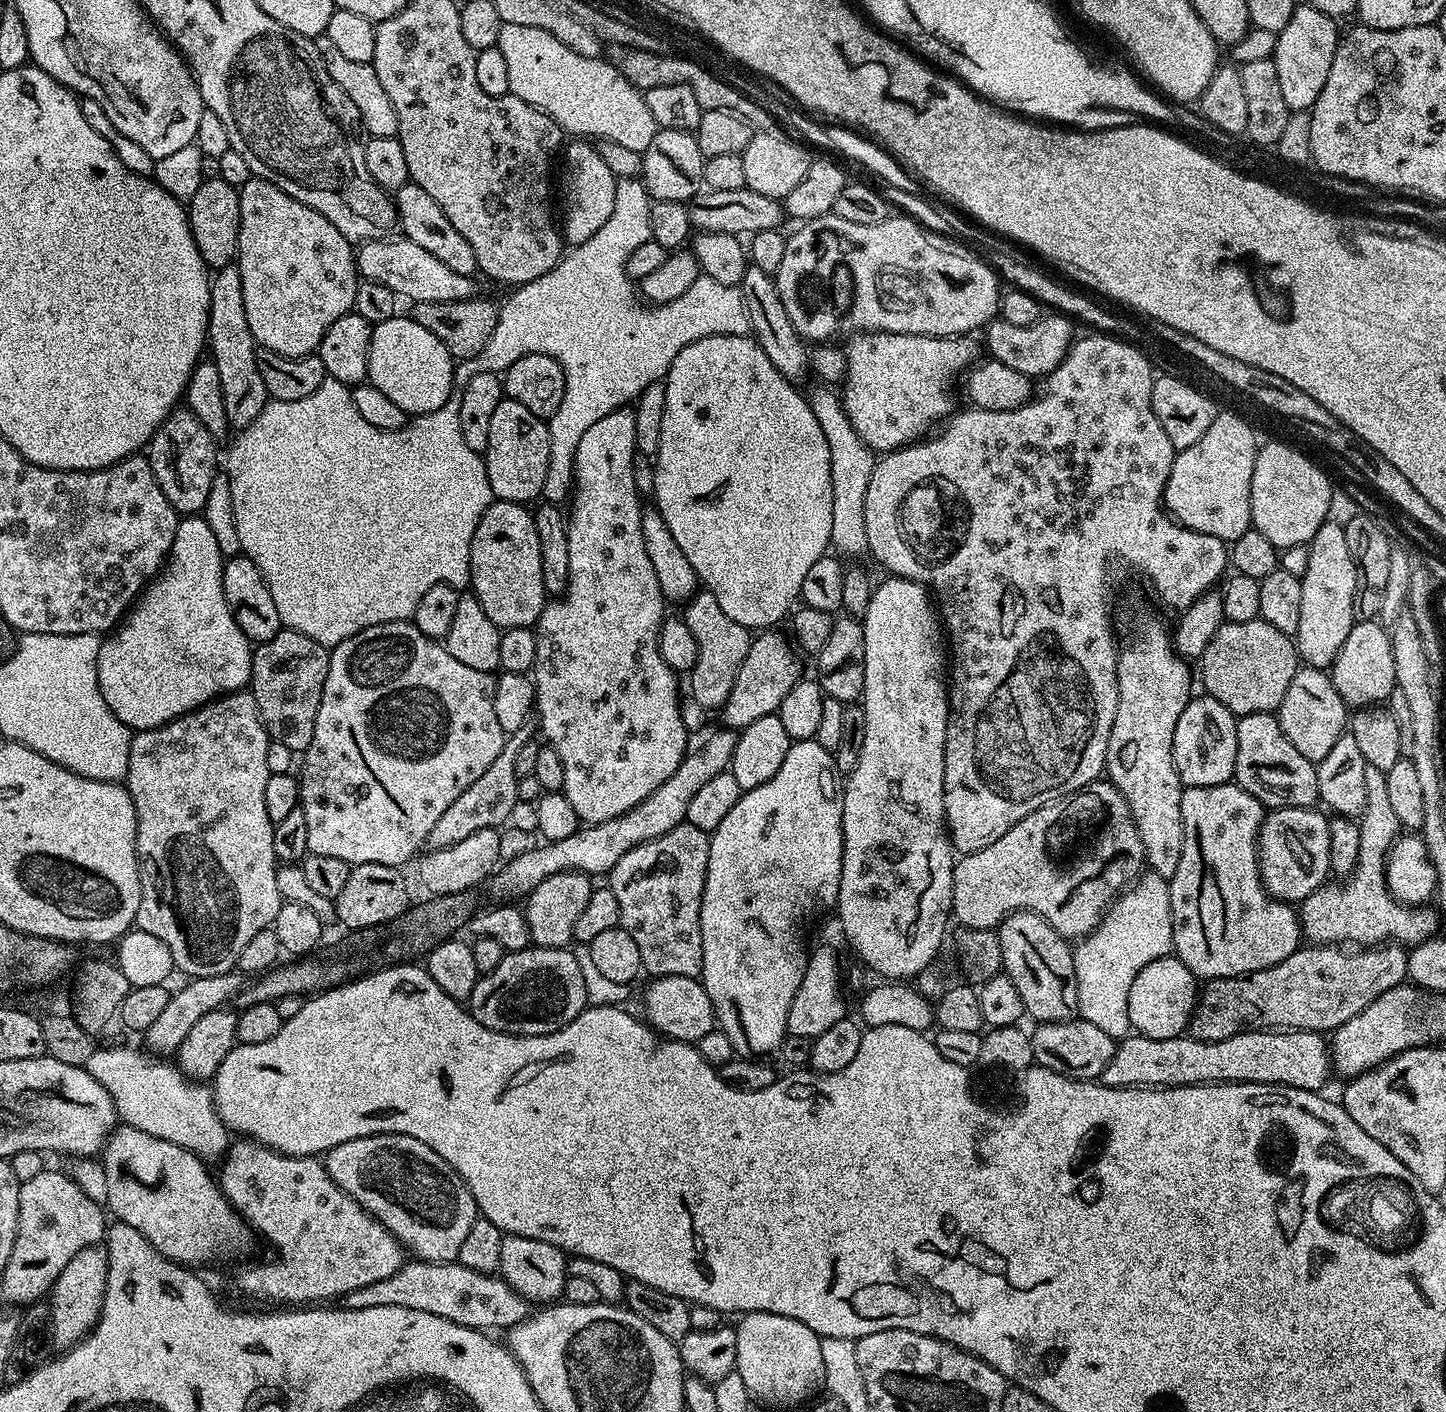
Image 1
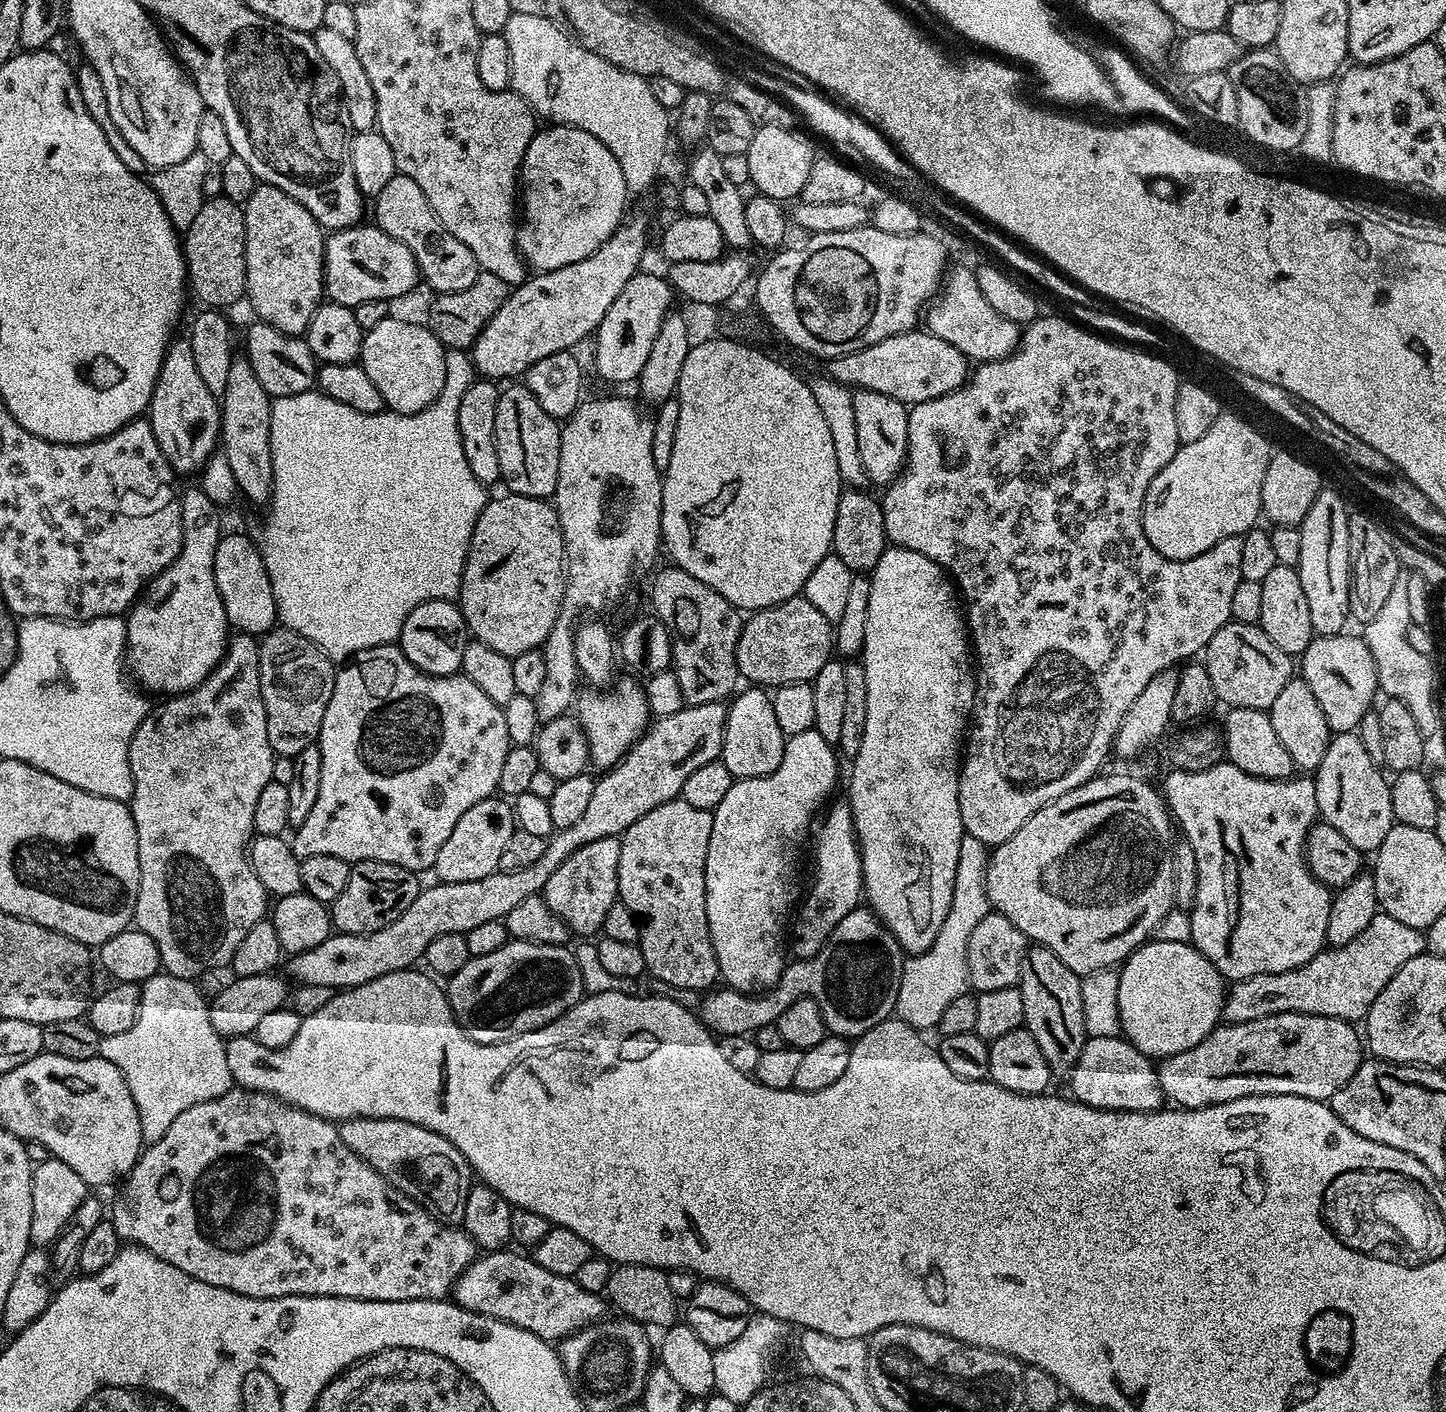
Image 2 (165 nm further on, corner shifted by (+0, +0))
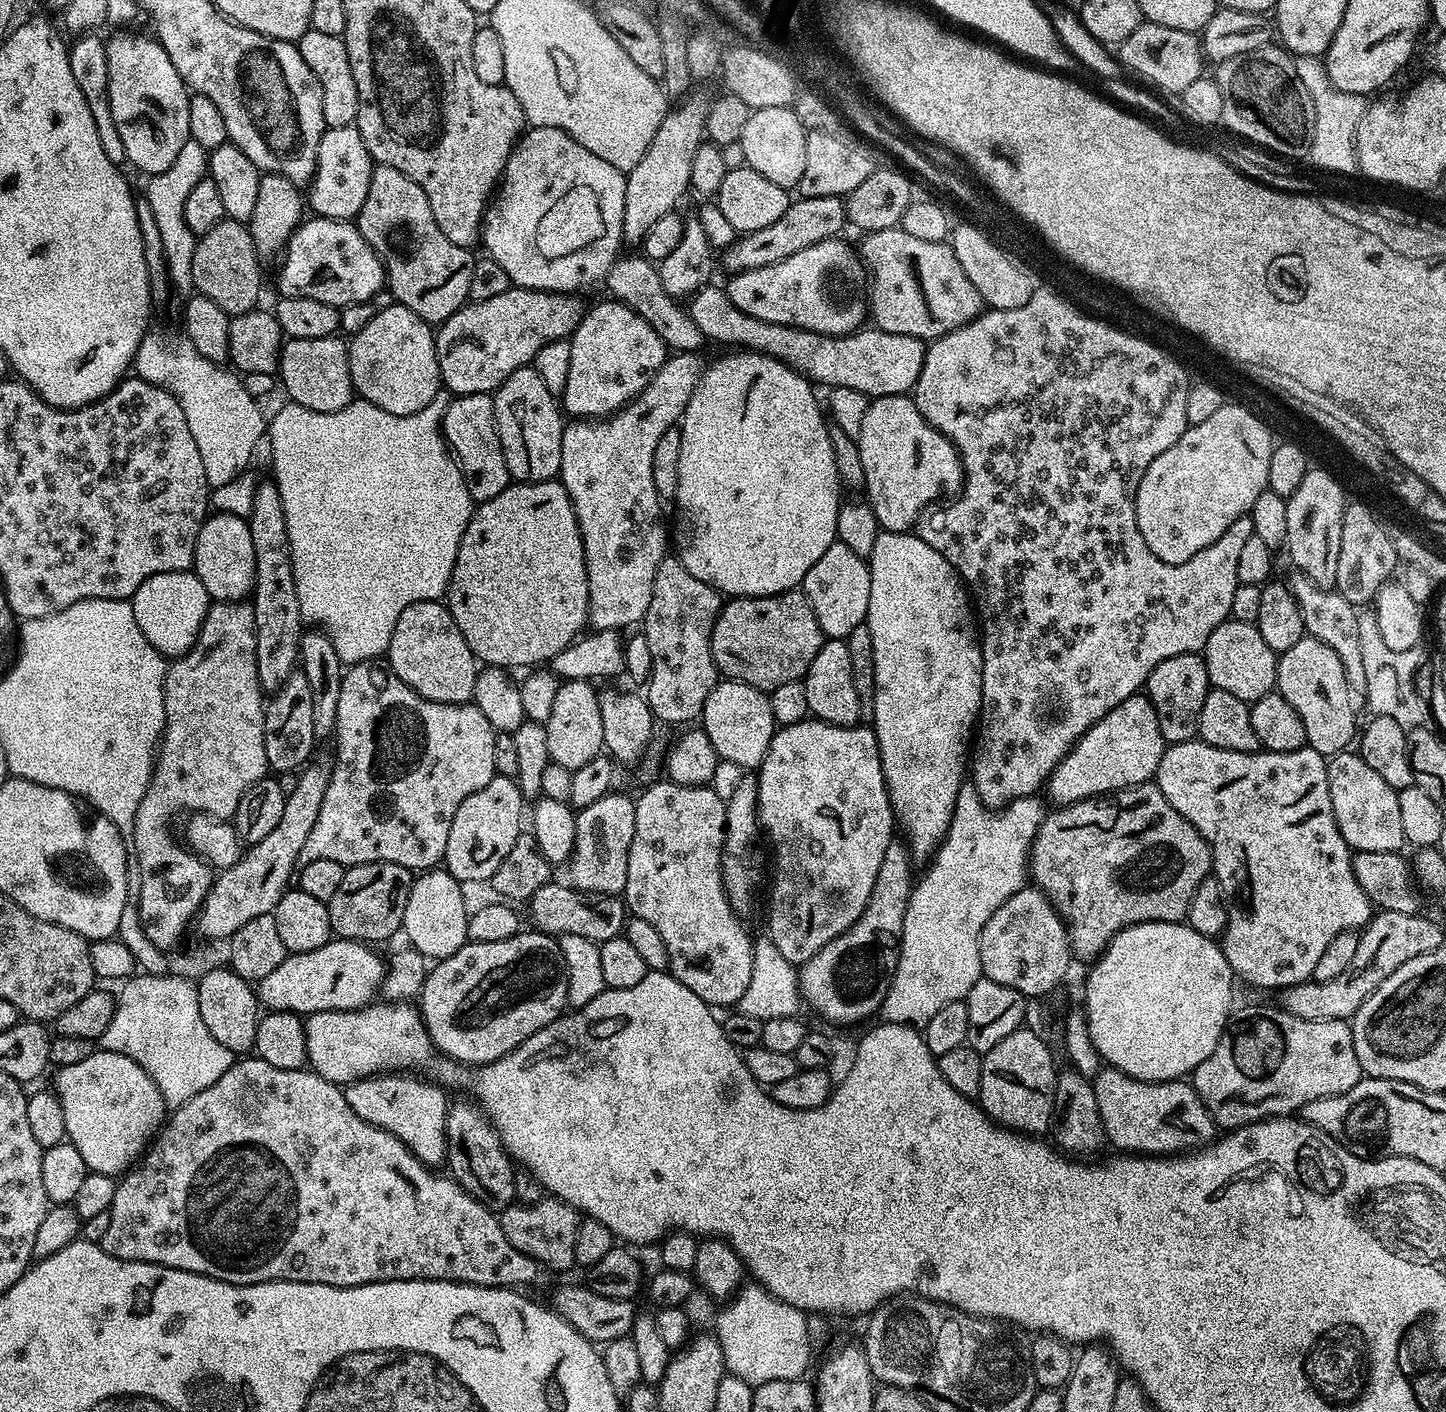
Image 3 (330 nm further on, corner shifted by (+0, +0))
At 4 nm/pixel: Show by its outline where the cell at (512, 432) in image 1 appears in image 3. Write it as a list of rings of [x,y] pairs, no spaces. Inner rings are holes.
[[[529,366],[514,370],[514,374],[510,374],[510,378],[506,378],[506,382],[496,389],[492,405],[509,477],[522,484],[557,479],[562,462],[562,434],[566,420],[557,397],[546,390],[535,368]]]

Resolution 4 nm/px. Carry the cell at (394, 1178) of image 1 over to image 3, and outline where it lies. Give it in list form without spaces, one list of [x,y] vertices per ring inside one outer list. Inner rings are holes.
[[[400,1072],[364,1076],[353,1084],[343,1085],[344,1097],[358,1118],[394,1134],[394,1138],[405,1144],[424,1164],[440,1166],[448,1158],[446,1118],[450,1096],[439,1083],[431,1084],[420,1076],[423,1075]]]

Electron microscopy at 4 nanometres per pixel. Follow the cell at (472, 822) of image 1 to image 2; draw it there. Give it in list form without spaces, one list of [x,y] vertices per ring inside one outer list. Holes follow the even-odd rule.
[[[596,396],[593,400],[588,398],[581,399],[577,408],[575,408],[568,419],[563,421],[560,429],[560,453],[558,454],[558,482],[556,483],[556,494],[554,503],[556,513],[558,514],[558,526],[560,527],[559,541],[564,545],[564,601],[560,607],[558,618],[546,634],[542,651],[546,658],[546,675],[542,681],[542,686],[538,694],[534,697],[538,706],[538,718],[540,721],[553,720],[559,716],[567,716],[573,711],[574,705],[578,699],[576,692],[576,683],[581,683],[582,677],[578,670],[578,662],[574,658],[574,638],[576,637],[576,625],[585,614],[604,614],[607,608],[612,608],[628,592],[628,587],[632,584],[632,579],[639,572],[644,572],[656,560],[656,555],[662,552],[662,537],[660,534],[660,519],[662,518],[662,486],[664,485],[662,474],[658,466],[654,466],[654,454],[650,451],[650,442],[654,442],[654,430],[652,429],[652,420],[644,417],[644,412],[632,400],[627,400],[624,396]]]

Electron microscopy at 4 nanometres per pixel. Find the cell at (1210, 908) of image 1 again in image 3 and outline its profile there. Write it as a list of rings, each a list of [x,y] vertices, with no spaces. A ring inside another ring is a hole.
[[[1187,740],[1181,744],[1167,745],[1158,762],[1158,770],[1154,777],[1157,788],[1162,790],[1166,802],[1202,834],[1202,838],[1208,843],[1208,849],[1212,851],[1212,872],[1218,878],[1218,882],[1224,891],[1224,902],[1228,905],[1228,921],[1224,927],[1222,947],[1226,962],[1232,967],[1233,977],[1245,980],[1256,988],[1277,988],[1283,990],[1302,984],[1305,980],[1312,979],[1314,965],[1318,958],[1322,958],[1326,946],[1330,946],[1331,940],[1338,938],[1343,932],[1356,932],[1363,929],[1364,925],[1374,915],[1374,905],[1370,898],[1358,886],[1358,878],[1354,878],[1352,869],[1353,849],[1342,838],[1342,834],[1336,825],[1334,818],[1334,806],[1330,802],[1330,782],[1328,781],[1328,760],[1322,754],[1318,754],[1313,748],[1303,747],[1296,752],[1235,752],[1234,750],[1222,750],[1218,746],[1210,746],[1205,740]]]

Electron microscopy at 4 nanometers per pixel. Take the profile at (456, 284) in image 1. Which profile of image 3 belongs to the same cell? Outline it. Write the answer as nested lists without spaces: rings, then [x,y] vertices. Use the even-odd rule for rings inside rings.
[[[316,216],[312,220],[305,219],[295,230],[282,249],[284,261],[280,264],[280,296],[301,296],[314,298],[314,302],[326,302],[326,306],[334,306],[337,310],[352,303],[375,301],[376,295],[386,288],[384,264],[380,256],[362,238],[360,229],[355,223],[347,220],[331,220],[325,216]]]

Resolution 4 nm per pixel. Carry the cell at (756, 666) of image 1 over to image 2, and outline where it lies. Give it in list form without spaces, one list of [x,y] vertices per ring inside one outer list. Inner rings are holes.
[[[723,703],[688,704],[682,710],[678,710],[678,714],[659,717],[655,723],[644,729],[644,735],[624,753],[624,757],[613,768],[607,769],[601,775],[604,777],[596,780],[594,794],[590,797],[590,803],[586,805],[582,818],[578,818],[574,826],[553,831],[552,835],[547,837],[542,856],[532,865],[513,872],[497,870],[486,878],[478,878],[474,882],[450,882],[449,884],[432,882],[429,888],[427,885],[418,894],[418,898],[414,898],[414,902],[410,902],[410,906],[406,906],[406,910],[402,910],[402,914],[398,914],[398,918],[394,918],[394,922],[390,922],[390,926],[382,926],[382,930],[374,930],[370,934],[336,932],[328,936],[326,942],[322,942],[322,946],[314,946],[314,950],[289,955],[287,975],[293,981],[301,980],[312,988],[332,988],[328,990],[362,988],[366,982],[380,980],[382,974],[412,968],[415,960],[419,961],[423,957],[426,946],[430,946],[434,938],[442,938],[442,934],[451,932],[463,934],[474,930],[474,926],[482,926],[482,922],[503,920],[506,914],[510,914],[510,910],[514,910],[514,906],[518,906],[518,902],[543,893],[544,883],[548,881],[550,874],[554,874],[554,870],[558,870],[558,866],[562,866],[562,862],[566,862],[566,858],[570,858],[574,850],[578,850],[586,842],[596,843],[598,838],[606,838],[609,841],[619,838],[623,836],[627,828],[634,826],[634,822],[638,822],[638,818],[642,818],[642,814],[677,799],[684,791],[686,778],[690,778],[694,770],[706,766],[706,762],[720,759],[727,717],[728,710]]]

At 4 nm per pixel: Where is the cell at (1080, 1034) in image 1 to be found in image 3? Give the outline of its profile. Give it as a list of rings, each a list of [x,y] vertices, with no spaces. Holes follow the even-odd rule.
[[[1104,1066],[1092,1080],[1092,1089],[1107,1143],[1113,1144],[1116,1147],[1113,1149],[1121,1153],[1146,1156],[1183,1154],[1217,1139],[1218,1126],[1187,1079],[1155,1084],[1130,1078],[1116,1068]]]

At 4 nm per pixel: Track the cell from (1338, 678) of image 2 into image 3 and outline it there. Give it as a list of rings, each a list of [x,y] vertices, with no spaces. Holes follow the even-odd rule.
[[[1305,634],[1301,640],[1294,642],[1294,646],[1290,646],[1290,650],[1279,653],[1275,691],[1284,696],[1286,702],[1294,706],[1294,710],[1298,710],[1302,726],[1306,728],[1307,747],[1313,748],[1318,754],[1331,758],[1345,751],[1351,745],[1348,744],[1351,740],[1353,743],[1357,739],[1358,713],[1352,709],[1350,690],[1346,686],[1346,670],[1342,670],[1342,660],[1338,658],[1338,654],[1334,654],[1334,650],[1330,650],[1330,646],[1326,646],[1326,642],[1318,642]]]

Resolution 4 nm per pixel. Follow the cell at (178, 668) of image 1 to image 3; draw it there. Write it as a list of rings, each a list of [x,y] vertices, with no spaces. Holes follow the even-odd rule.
[[[192,570],[163,572],[146,578],[146,582],[142,582],[142,586],[138,586],[136,593],[130,597],[130,603],[138,630],[142,630],[142,634],[146,634],[146,642],[150,642],[150,646],[166,658],[182,656],[192,649],[210,607],[206,586],[202,586]]]

